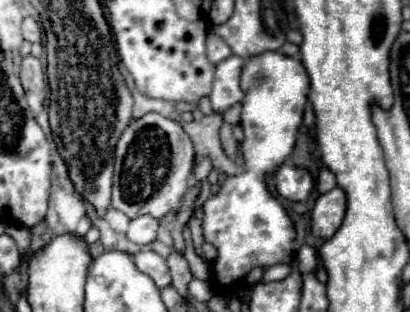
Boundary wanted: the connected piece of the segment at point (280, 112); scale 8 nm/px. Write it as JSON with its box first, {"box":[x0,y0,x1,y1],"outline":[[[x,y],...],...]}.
{"box":[203,51,309,289],"outline":[[[265,51],[245,61],[241,89],[245,93],[241,101],[241,127],[245,133],[241,151],[245,173],[225,177],[223,187],[205,201],[203,217],[205,241],[219,251],[215,259],[217,267],[213,263],[213,273],[221,289],[243,279],[253,267],[271,267],[277,263],[291,263],[293,259],[293,221],[281,203],[267,191],[265,175],[275,171],[295,147],[309,93],[309,75],[301,61],[279,51]]]}

